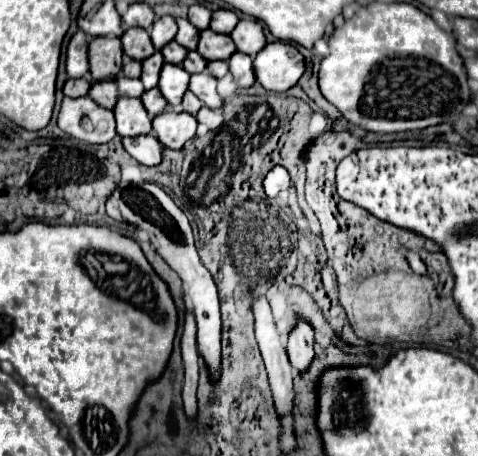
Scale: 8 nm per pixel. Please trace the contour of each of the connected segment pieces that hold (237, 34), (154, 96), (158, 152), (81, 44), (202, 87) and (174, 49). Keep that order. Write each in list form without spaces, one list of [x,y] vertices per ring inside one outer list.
[[[242,18],[230,36],[234,38],[236,48],[252,58],[268,44],[262,22],[254,18]]]
[[[158,88],[146,90],[146,94],[144,94],[142,102],[144,102],[144,106],[146,106],[146,110],[148,110],[148,114],[150,114],[152,118],[154,118],[154,116],[158,116],[158,114],[162,114],[162,112],[164,112],[164,108],[168,106],[166,98],[162,96],[162,92],[160,92]]]
[[[146,134],[138,138],[124,138],[126,152],[144,166],[158,166],[162,162],[162,146],[156,140],[156,134]]]
[[[78,30],[70,44],[68,44],[68,58],[66,58],[66,72],[70,78],[80,78],[88,74],[88,36]]]
[[[200,72],[200,74],[192,74],[190,78],[190,90],[212,110],[222,110],[222,96],[216,92],[216,78],[208,72]]]
[[[170,42],[168,46],[164,46],[162,54],[164,54],[164,60],[166,60],[166,62],[182,64],[182,62],[184,62],[184,58],[186,58],[186,54],[188,54],[188,50],[186,50],[184,46],[180,46],[178,42]]]

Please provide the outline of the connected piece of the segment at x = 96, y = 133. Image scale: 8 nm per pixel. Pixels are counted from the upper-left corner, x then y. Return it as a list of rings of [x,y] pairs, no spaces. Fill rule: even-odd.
[[[90,96],[64,98],[58,126],[66,134],[88,144],[106,144],[116,136],[112,110],[100,106]]]

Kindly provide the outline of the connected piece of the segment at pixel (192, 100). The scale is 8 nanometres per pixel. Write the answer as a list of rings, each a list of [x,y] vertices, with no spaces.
[[[188,90],[186,94],[184,94],[184,100],[182,100],[182,108],[184,108],[184,112],[188,112],[188,114],[192,114],[192,116],[196,116],[198,114],[198,110],[202,108],[204,104]]]

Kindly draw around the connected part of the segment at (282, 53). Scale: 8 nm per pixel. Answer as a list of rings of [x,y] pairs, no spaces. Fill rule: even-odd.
[[[270,42],[254,58],[254,70],[266,90],[286,92],[304,74],[304,56],[290,42]]]

